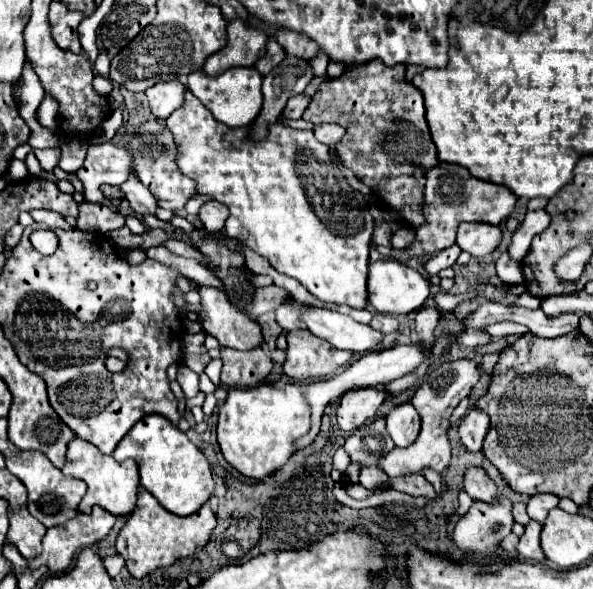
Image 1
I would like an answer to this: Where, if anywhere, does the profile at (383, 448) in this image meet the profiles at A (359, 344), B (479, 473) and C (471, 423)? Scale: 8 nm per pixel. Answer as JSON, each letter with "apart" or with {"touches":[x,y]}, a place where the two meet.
{"A":"apart","B":"apart","C":"apart"}

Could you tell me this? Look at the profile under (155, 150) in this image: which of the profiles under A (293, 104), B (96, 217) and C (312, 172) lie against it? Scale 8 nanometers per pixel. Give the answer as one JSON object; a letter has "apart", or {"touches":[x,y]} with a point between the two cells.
{"A":"apart","B":"apart","C":{"touches":[176,159]}}

